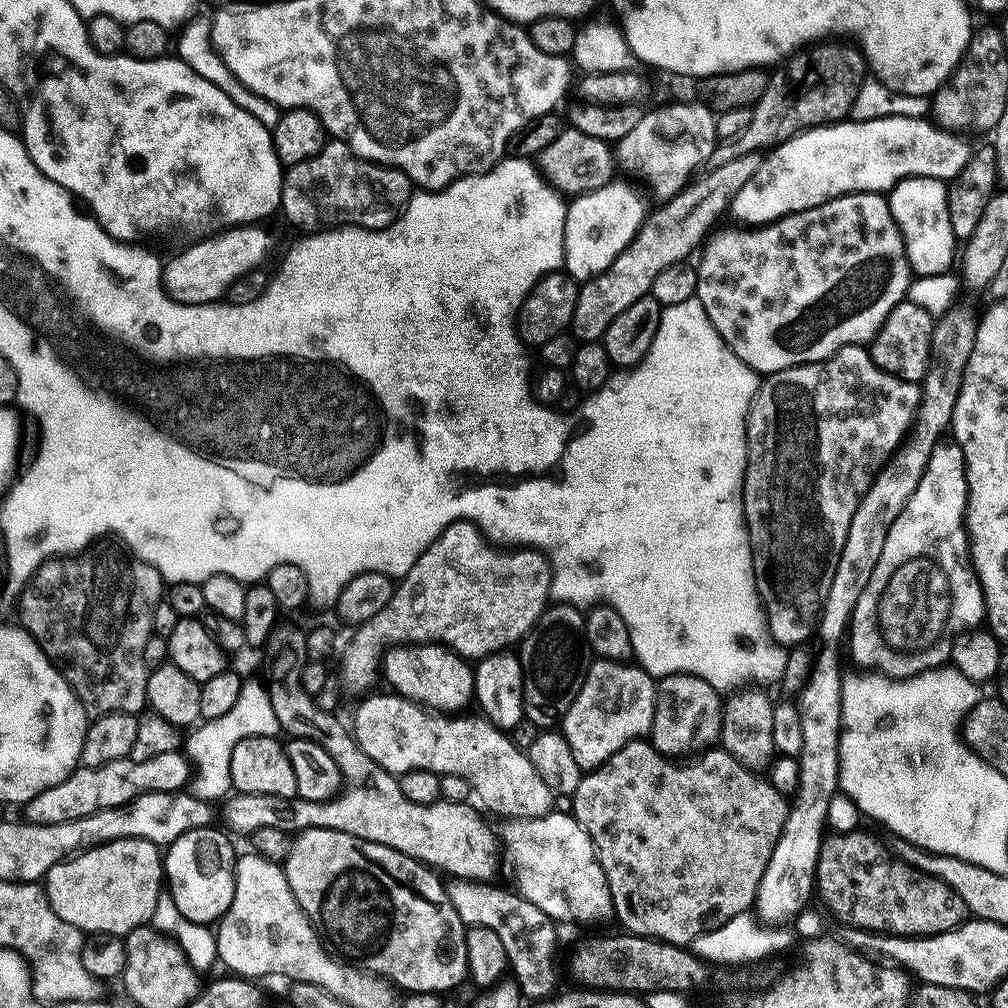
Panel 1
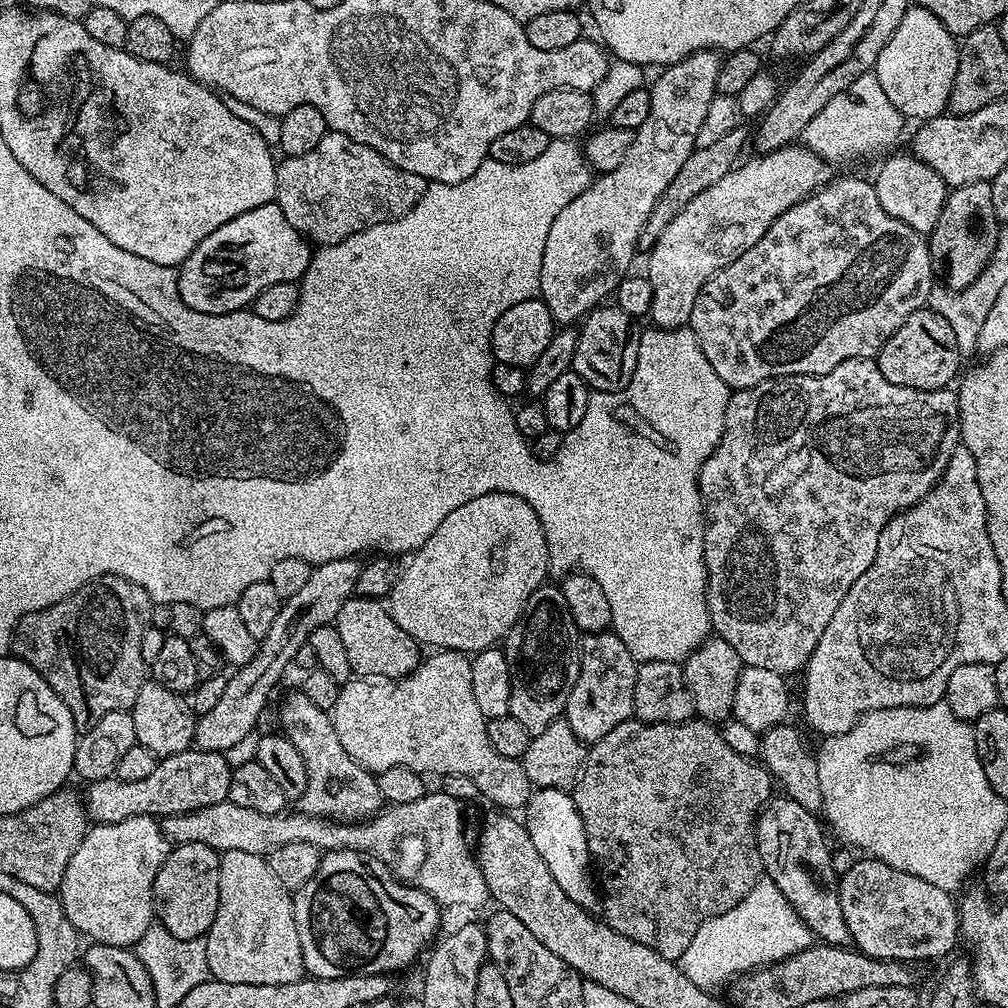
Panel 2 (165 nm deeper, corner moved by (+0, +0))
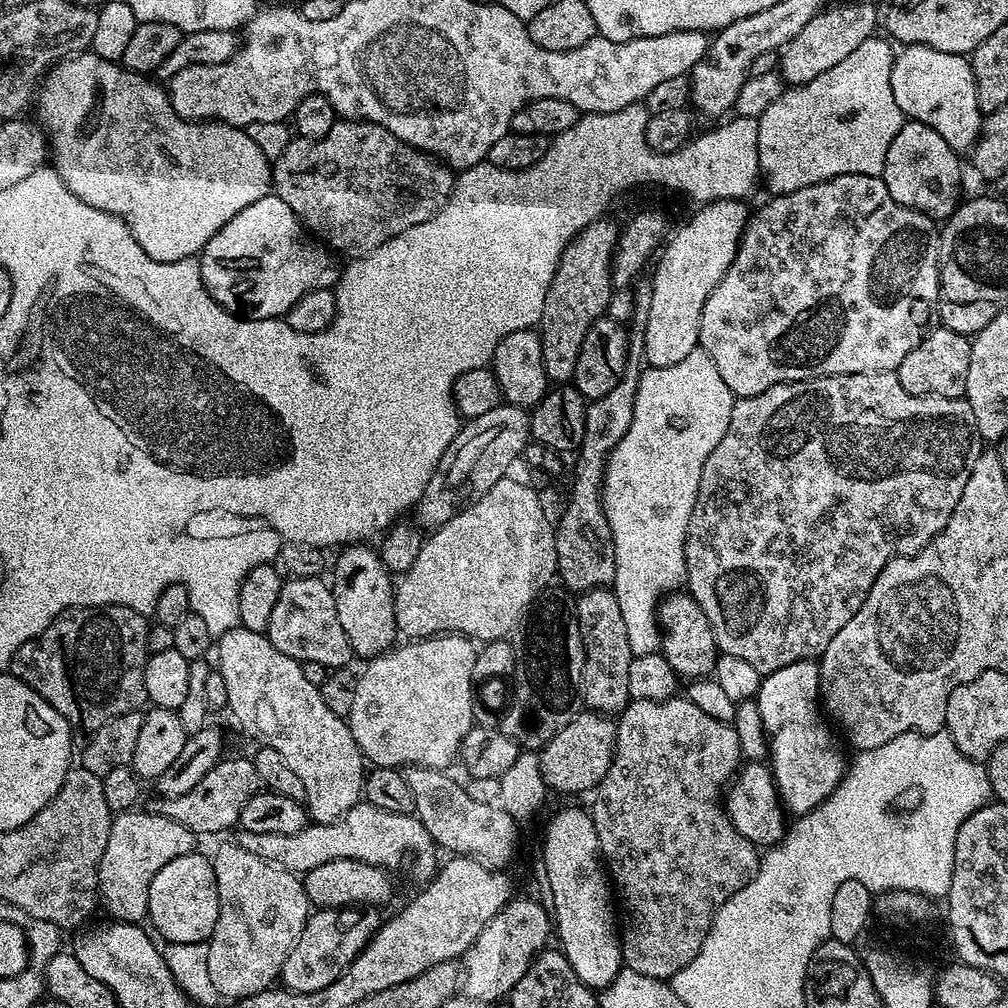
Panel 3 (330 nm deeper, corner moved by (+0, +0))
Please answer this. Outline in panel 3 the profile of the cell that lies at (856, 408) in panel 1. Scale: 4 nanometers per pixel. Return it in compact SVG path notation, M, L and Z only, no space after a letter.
M855 372L845 376L819 376L813 380L792 380L788 384L770 386L770 390L762 390L762 394L739 397L733 403L730 426L726 426L726 434L722 434L722 442L718 442L718 446L714 446L714 450L710 450L710 458L706 458L706 466L702 466L702 474L699 476L700 481L698 482L698 494L694 506L691 508L692 513L690 514L688 533L684 543L686 588L690 595L696 599L698 606L702 606L706 618L710 618L710 626L714 630L717 649L725 656L743 658L761 674L782 670L782 666L790 666L799 660L819 658L826 650L830 638L834 638L834 634L838 634L838 630L842 630L842 626L846 626L846 622L850 622L855 611L862 606L866 594L870 592L870 586L874 584L878 574L882 574L883 567L895 556L918 554L918 550L922 550L929 544L943 530L946 522L950 522L950 514L954 514L954 506L958 506L958 498L962 498L962 490L966 490L966 478L970 478L970 470L974 470L974 462L981 450L982 441L976 431L974 410L970 410L967 400L910 394L910 390L905 390L902 387L902 382L897 378L895 372Z

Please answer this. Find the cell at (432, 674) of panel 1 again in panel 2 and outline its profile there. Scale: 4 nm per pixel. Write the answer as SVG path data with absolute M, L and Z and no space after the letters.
M353 598L342 606L340 617L334 625L341 636L352 671L360 678L380 678L389 676L389 681L395 682L405 676L411 676L422 663L422 645L415 636L409 634L407 628L395 620L391 611L378 600Z

